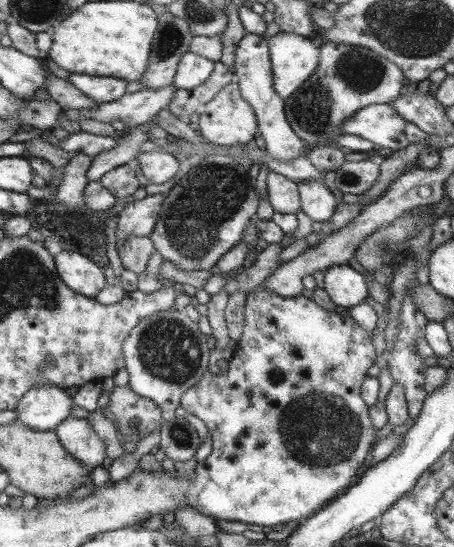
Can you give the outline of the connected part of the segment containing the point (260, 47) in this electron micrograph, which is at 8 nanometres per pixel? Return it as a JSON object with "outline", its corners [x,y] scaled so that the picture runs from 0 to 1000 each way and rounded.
{"outline":[[[544,59],[535,64],[535,69],[524,77],[522,88],[518,90],[515,130],[515,148],[520,148],[529,157],[531,176],[548,186],[551,196],[564,208],[570,247],[584,258],[581,272],[588,276],[588,282],[604,291],[621,293],[623,296],[634,294],[637,291],[648,291],[648,287],[672,283],[678,269],[670,269],[665,265],[665,256],[643,239],[641,229],[634,225],[634,219],[626,210],[626,185],[604,166],[597,115],[593,110],[593,90],[584,68]]]}

